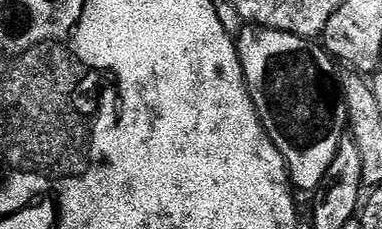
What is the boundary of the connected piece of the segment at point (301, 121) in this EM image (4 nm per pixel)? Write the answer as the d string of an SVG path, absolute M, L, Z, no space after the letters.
M246 23L235 43L245 75L245 84L267 134L275 142L279 154L283 154L294 189L301 191L302 188L303 191L309 192L308 194L316 193L325 181L327 170L335 158L335 150L339 150L339 142L347 136L348 108L338 74L336 76L338 65L320 43L258 24Z

